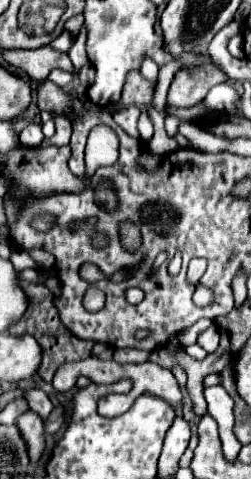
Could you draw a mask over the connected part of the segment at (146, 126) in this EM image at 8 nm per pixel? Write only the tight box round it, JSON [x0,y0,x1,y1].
[138,110,154,142]

